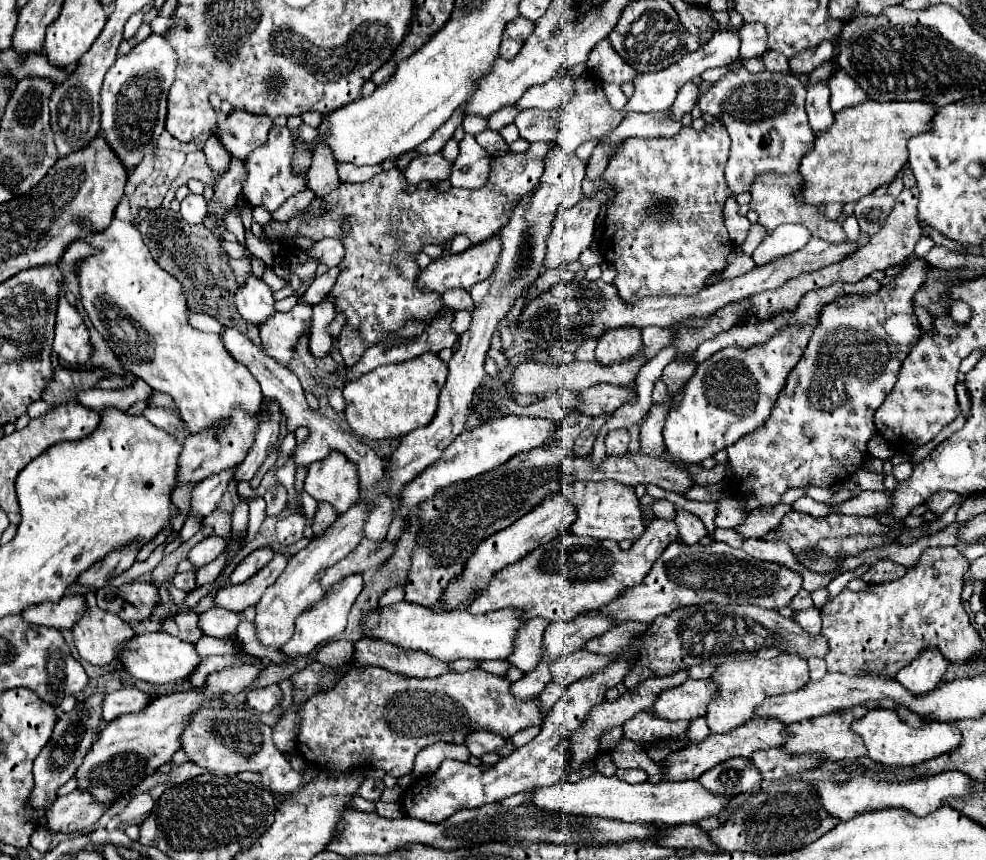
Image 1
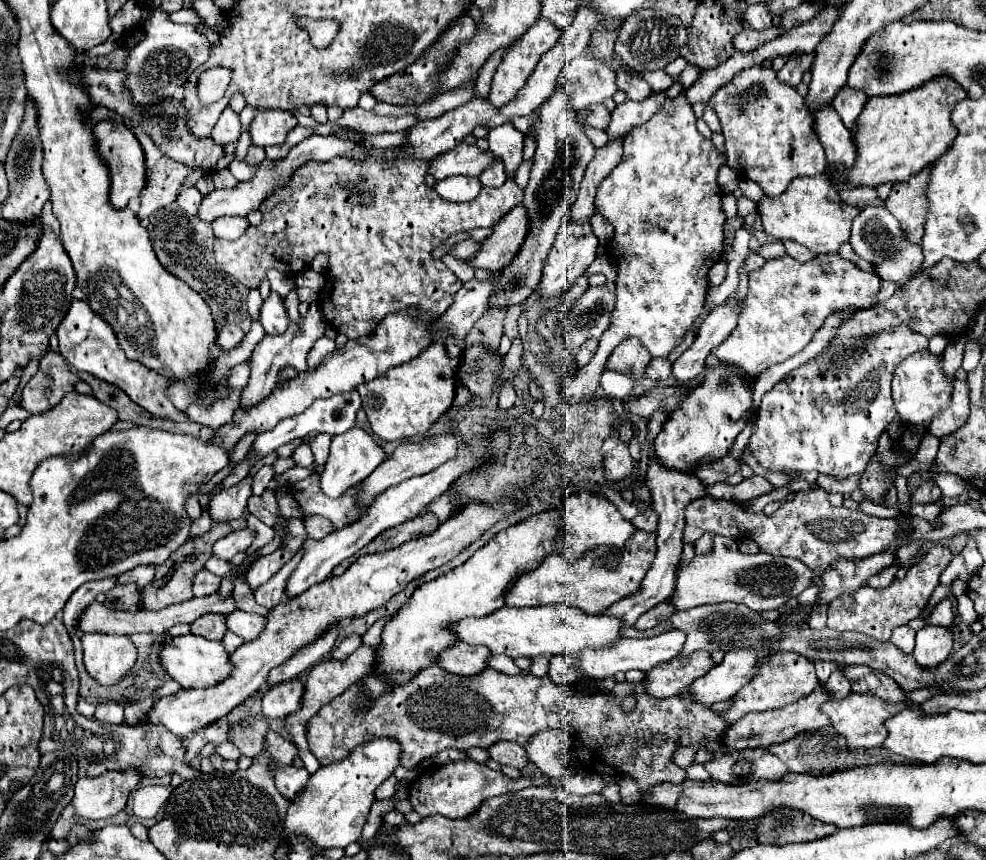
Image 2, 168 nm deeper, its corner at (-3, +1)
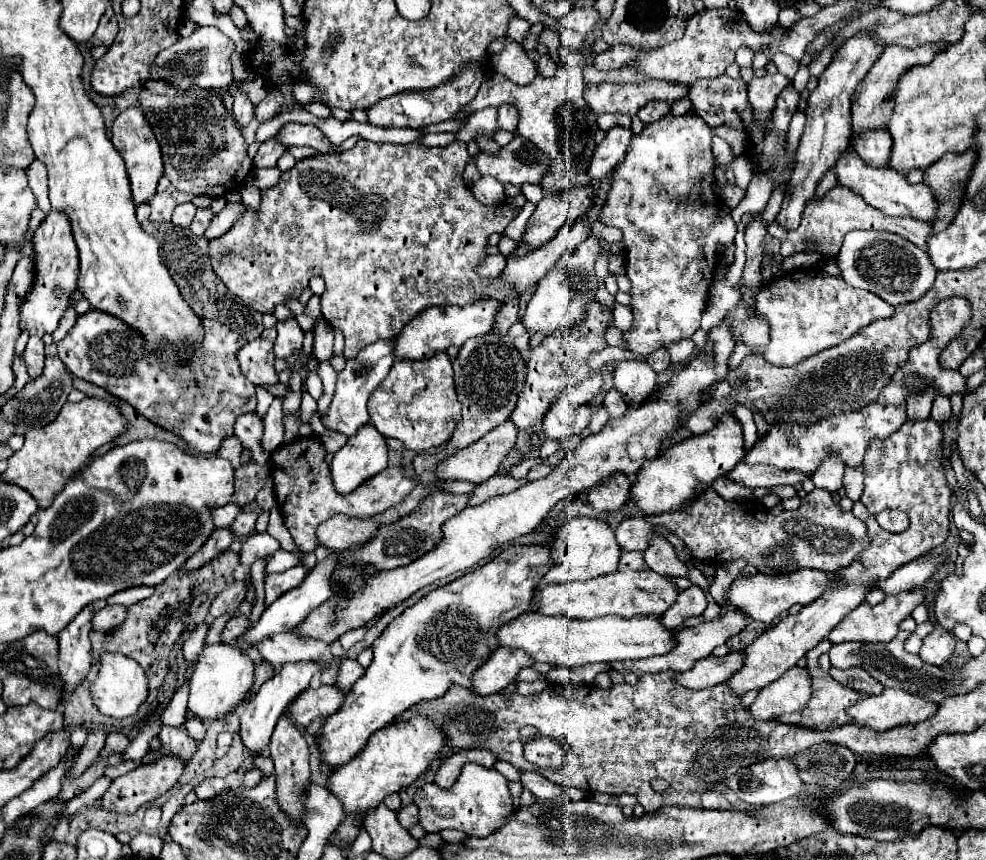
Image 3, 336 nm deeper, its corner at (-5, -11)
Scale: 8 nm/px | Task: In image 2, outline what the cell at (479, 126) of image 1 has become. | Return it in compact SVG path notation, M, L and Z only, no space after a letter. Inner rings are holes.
M539 18L525 34L521 34L507 50L505 56L501 60L501 64L497 66L493 80L491 80L491 94L489 94L489 104L499 108L503 104L507 104L509 100L513 100L513 96L517 94L517 90L525 84L525 78L529 78L529 74L533 72L533 66L537 66L541 54L545 54L551 46L555 46L555 42L559 40L561 30L557 30L557 26L553 26L551 22L545 22L543 18Z

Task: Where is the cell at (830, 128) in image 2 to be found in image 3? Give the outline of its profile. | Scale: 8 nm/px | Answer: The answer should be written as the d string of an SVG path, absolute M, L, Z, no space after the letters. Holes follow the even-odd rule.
M843 152L833 170L841 186L847 186L855 194L863 196L867 204L875 206L887 216L911 216L925 222L931 222L937 216L939 200L935 198L935 192L931 188L927 188L925 184L909 184L907 178L895 170L871 170L871 166L867 166L863 158L859 158L859 154Z

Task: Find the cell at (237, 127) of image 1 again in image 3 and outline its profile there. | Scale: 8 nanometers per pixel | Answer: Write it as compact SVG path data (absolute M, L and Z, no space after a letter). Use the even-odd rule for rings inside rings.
M287 124L277 134L277 138L281 142L287 142L287 146L311 146L317 152L329 152L329 150L343 152L343 150L349 150L359 140L353 136L353 138L341 142L339 146L335 146L329 142L329 138L315 124Z

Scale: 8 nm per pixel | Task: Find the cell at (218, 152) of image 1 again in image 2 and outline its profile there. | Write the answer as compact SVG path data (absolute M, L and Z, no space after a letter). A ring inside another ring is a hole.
M227 106L227 108L223 110L223 114L219 116L219 122L215 124L211 138L213 138L213 142L215 142L217 146L223 146L223 148L225 148L227 144L237 142L239 136L241 136L239 116Z

